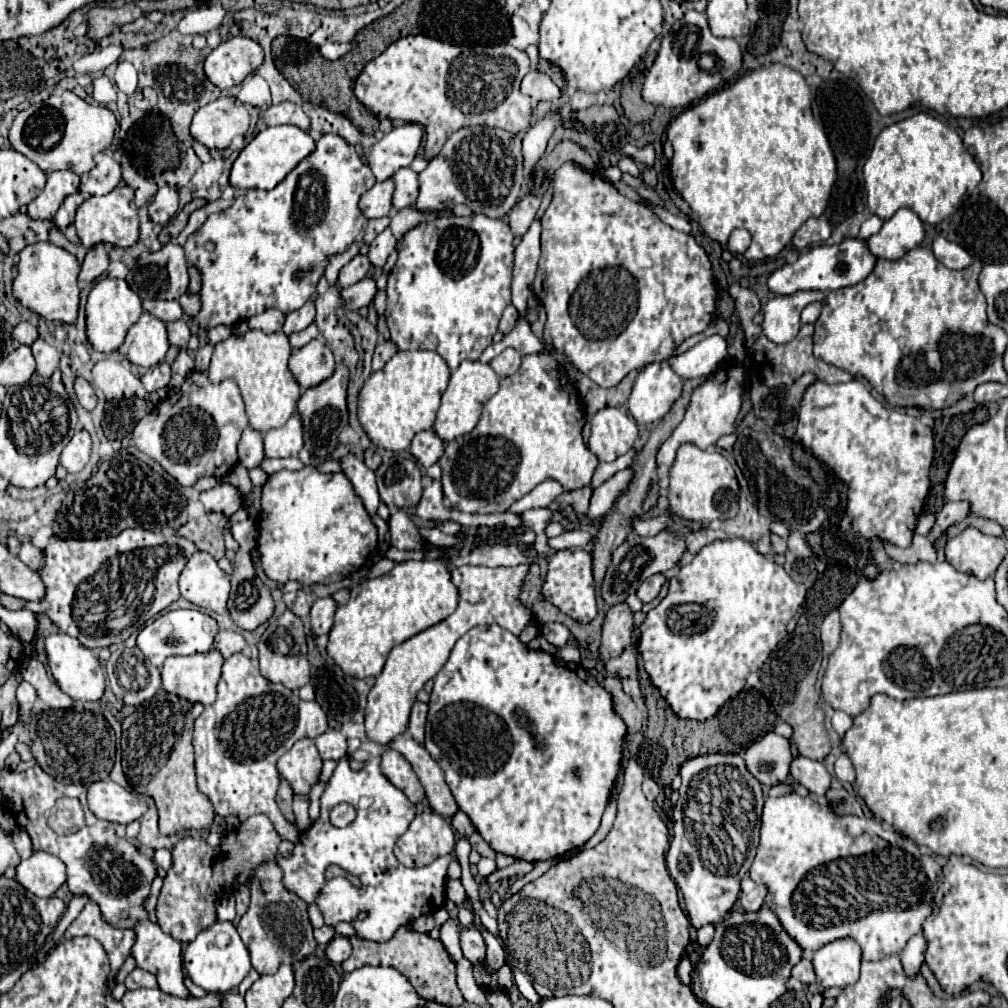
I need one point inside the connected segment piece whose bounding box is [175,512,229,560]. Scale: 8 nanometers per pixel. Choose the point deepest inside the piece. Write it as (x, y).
(206, 532)

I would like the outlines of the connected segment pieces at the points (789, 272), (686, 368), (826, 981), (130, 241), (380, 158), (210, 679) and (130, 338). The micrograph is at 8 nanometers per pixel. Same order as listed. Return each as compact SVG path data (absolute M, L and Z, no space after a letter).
M847 238L839 246L815 246L801 254L793 264L785 264L769 276L769 290L777 296L795 294L799 290L839 290L863 282L871 268L875 266L875 256L869 252L867 244L859 238Z
M709 336L687 352L671 356L667 362L683 380L689 380L713 374L725 360L729 360L727 340L721 336Z
M841 938L825 944L813 954L813 966L817 982L823 988L843 988L859 980L861 948L851 938Z
M117 186L113 192L109 192L105 196L87 198L77 208L75 228L77 228L77 234L85 248L91 248L99 242L111 242L113 246L119 246L119 248L133 246L139 238L139 218L137 218L133 190L129 186Z
M403 124L385 134L369 152L367 162L377 182L391 178L399 168L409 166L421 146L423 128L419 124Z
M211 650L195 656L171 656L161 668L163 688L189 702L209 706L215 702L215 688L221 678L223 656Z
M143 312L139 322L129 328L127 338L119 348L119 352L127 356L131 364L151 368L165 358L167 348L169 342L165 324L159 318L151 316L149 312Z

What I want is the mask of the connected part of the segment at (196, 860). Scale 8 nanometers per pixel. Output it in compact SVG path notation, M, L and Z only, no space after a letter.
M263 814L251 816L235 832L227 832L217 848L207 846L201 834L185 836L181 842L177 842L173 848L173 868L167 870L157 902L157 920L163 932L171 934L179 942L195 940L203 928L217 920L215 906L223 892L233 890L237 884L247 884L263 860L275 858L279 842L279 834L275 832L271 820Z

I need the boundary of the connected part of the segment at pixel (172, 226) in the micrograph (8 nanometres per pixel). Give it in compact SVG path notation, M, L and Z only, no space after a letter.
M195 198L195 200L191 200L189 204L185 204L183 206L183 210L167 224L167 230L169 230L169 234L175 238L181 230L183 230L183 226L185 226L185 222L187 222L187 218L189 218L189 214L195 210L195 208L199 208L203 204L203 200L201 198Z

